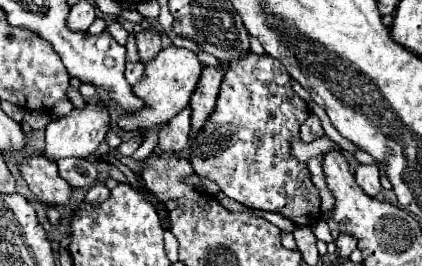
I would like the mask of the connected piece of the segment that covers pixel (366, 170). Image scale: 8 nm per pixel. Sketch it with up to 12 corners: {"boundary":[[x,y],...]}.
{"boundary":[[360,164],[354,180],[368,196],[380,192],[380,168]]}

